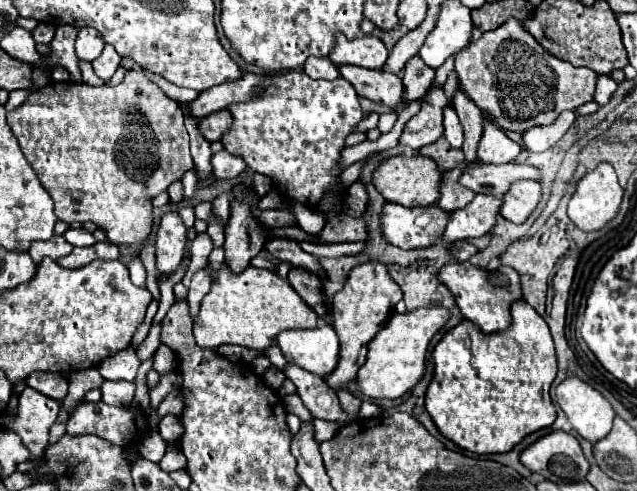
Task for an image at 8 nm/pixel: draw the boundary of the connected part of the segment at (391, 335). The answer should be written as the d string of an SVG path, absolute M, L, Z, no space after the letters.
M441 306L417 308L405 314L393 314L387 324L377 332L377 336L369 344L367 360L359 368L357 378L361 392L369 398L401 398L405 392L413 390L427 370L427 348L435 332L439 332L445 322L451 318L449 310Z

